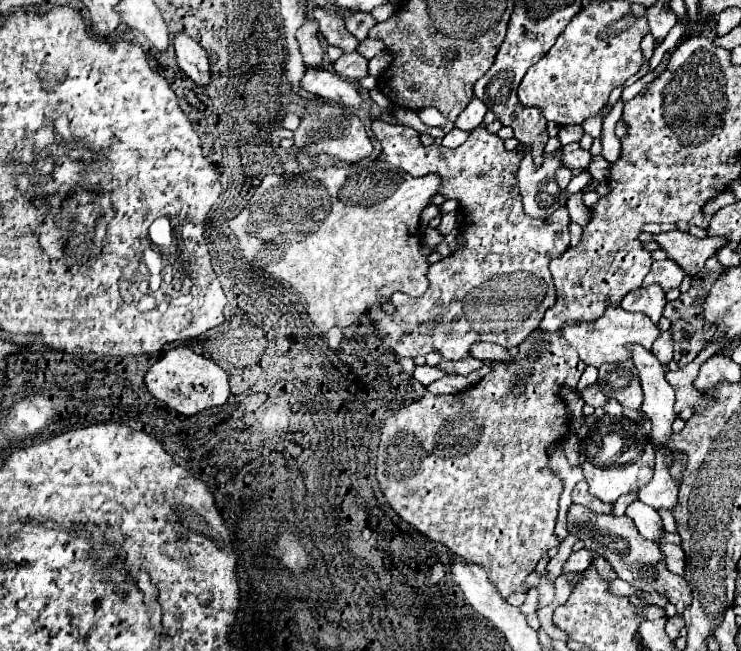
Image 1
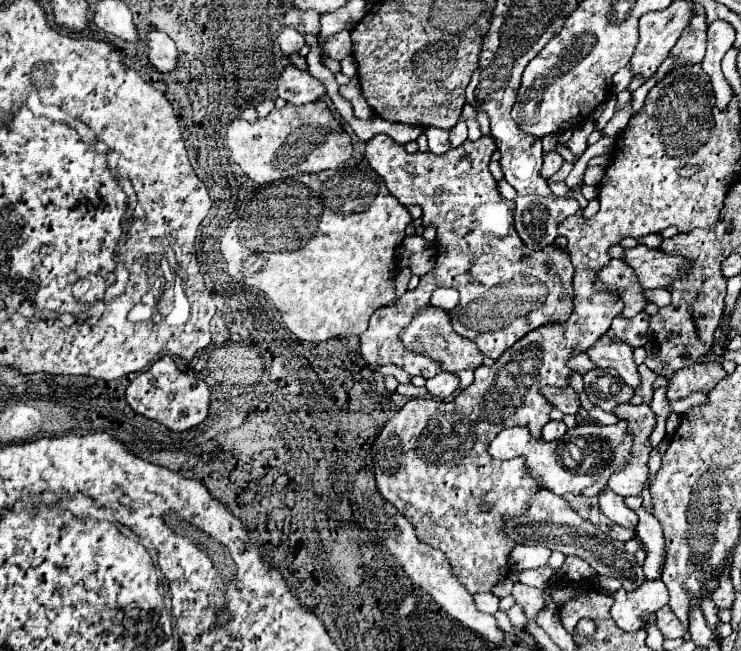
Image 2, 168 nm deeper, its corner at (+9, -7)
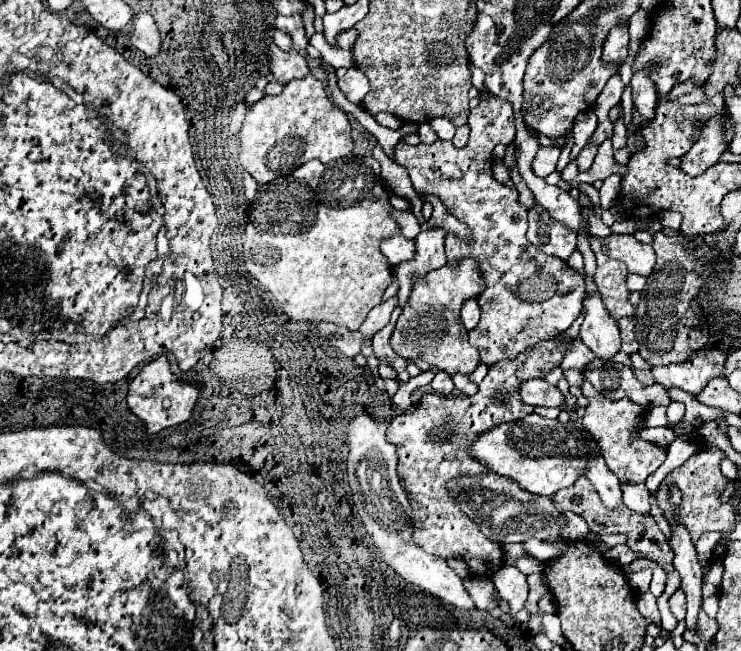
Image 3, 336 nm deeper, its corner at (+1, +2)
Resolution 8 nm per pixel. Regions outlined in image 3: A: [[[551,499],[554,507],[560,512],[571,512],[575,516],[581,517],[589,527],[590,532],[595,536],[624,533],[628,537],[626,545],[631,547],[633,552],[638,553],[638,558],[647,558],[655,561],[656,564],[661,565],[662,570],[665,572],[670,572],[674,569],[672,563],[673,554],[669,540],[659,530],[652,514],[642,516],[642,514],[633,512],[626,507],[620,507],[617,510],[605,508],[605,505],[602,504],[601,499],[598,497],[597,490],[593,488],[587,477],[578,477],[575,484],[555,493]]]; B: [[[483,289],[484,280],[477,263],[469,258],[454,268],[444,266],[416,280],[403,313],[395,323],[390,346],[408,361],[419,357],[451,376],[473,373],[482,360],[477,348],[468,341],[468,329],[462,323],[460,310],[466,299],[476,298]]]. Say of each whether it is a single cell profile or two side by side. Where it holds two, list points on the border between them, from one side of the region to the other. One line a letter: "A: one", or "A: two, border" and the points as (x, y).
A: one
B: one

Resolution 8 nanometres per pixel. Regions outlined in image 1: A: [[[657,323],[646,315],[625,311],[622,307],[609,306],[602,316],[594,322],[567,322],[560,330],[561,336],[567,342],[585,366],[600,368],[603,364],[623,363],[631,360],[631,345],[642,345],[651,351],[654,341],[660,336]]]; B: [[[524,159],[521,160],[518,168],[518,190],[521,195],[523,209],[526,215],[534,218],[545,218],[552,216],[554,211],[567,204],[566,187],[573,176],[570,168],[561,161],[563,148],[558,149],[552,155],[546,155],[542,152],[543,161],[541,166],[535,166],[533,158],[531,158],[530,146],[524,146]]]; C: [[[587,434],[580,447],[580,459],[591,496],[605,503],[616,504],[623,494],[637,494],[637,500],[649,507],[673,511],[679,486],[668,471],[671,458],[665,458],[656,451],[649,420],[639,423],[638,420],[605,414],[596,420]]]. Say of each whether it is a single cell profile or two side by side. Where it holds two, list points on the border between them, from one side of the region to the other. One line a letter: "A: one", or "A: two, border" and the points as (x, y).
A: one
B: one
C: two, border (657, 452), (653, 465), (653, 474), (638, 494)

